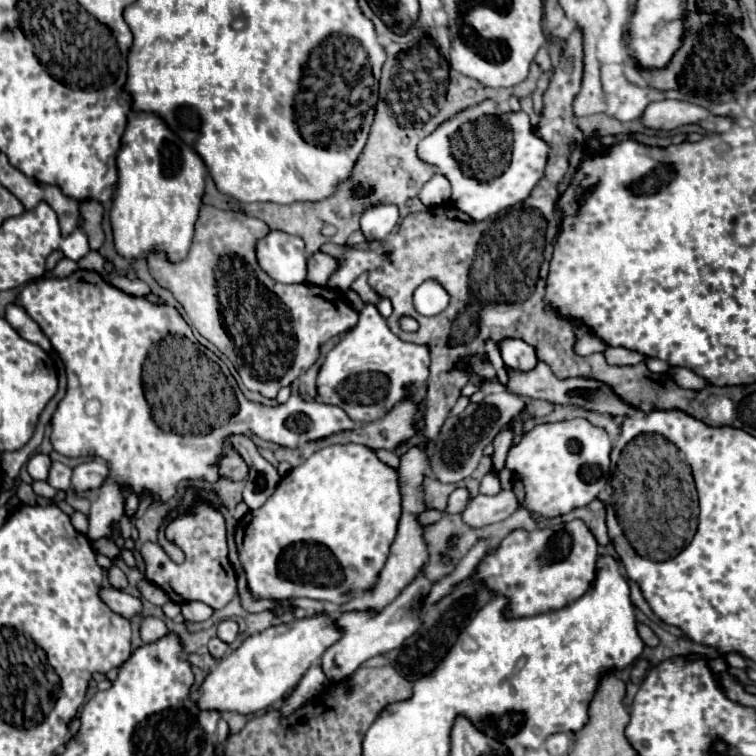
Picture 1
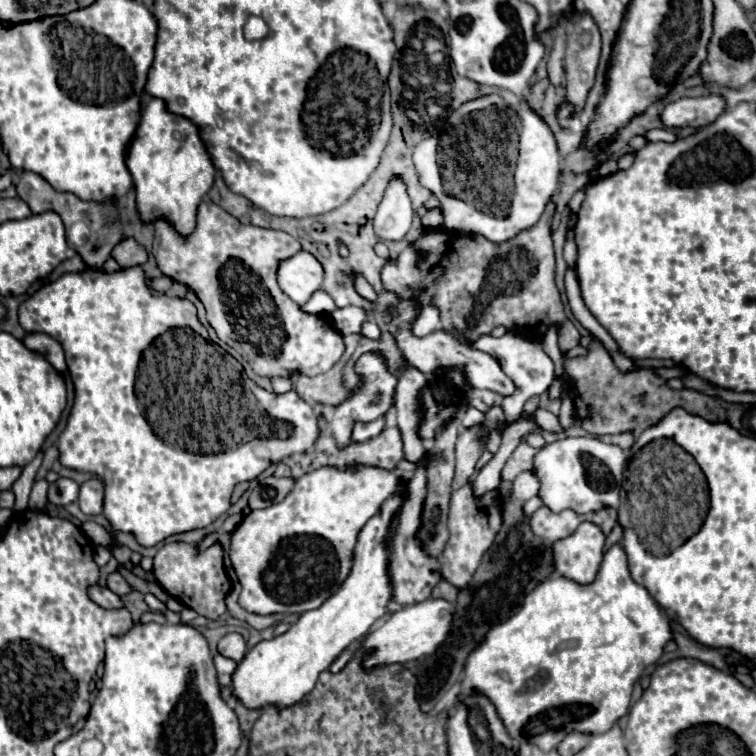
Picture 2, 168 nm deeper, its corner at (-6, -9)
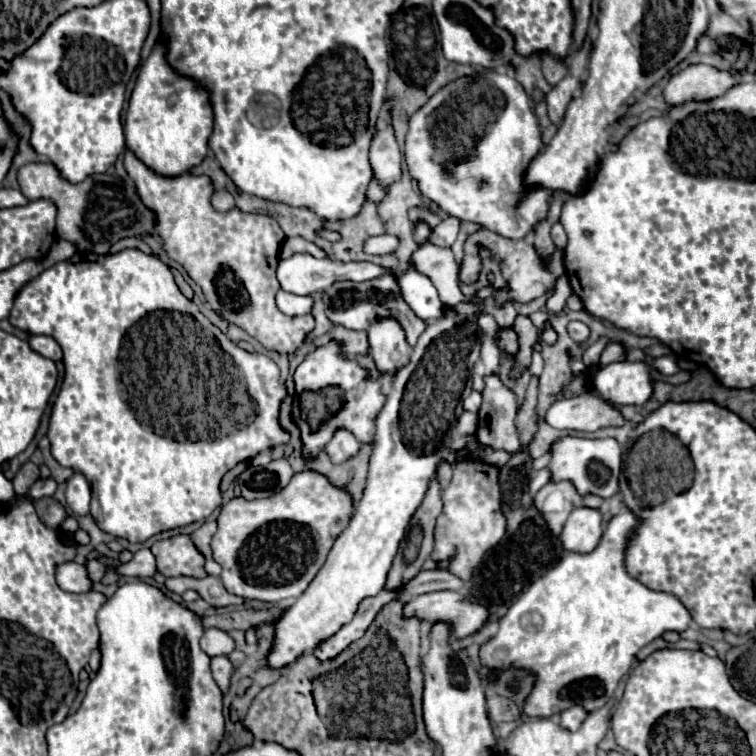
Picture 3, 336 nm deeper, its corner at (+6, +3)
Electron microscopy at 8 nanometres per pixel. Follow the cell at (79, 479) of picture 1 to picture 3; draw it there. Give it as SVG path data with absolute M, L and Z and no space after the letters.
M76 472L66 482L66 502L76 514L88 514L90 512L90 486L88 486L84 474Z

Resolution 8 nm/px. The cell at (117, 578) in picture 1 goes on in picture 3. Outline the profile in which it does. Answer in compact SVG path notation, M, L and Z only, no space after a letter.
M88 560L86 568L88 568L88 574L90 574L92 582L100 582L102 576L104 576L104 572L106 572L106 566L100 560Z

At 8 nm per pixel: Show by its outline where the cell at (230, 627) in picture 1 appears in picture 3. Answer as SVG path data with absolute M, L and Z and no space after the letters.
M208 628L204 630L200 646L208 656L228 656L234 650L234 640L220 628Z

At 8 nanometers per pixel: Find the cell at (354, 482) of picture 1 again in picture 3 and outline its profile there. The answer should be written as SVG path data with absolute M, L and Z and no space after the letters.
M314 470L296 472L286 488L274 496L260 500L232 498L222 506L218 516L218 532L212 538L214 560L222 566L222 582L230 594L242 596L246 600L260 602L282 602L298 598L304 588L314 580L326 556L336 540L336 536L348 526L348 520L354 514L354 498L348 490L334 486L324 474Z

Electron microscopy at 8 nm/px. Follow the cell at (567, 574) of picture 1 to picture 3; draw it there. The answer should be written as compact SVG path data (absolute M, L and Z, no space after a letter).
M576 508L560 534L562 548L568 552L588 554L596 548L602 536L602 514L592 508Z

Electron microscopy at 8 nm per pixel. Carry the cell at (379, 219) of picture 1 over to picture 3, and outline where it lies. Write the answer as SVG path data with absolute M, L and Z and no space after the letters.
M388 124L388 126L378 130L378 134L370 146L370 166L372 166L374 178L382 186L390 188L402 176L400 162L402 162L402 154L400 154L400 148L396 144L392 126Z

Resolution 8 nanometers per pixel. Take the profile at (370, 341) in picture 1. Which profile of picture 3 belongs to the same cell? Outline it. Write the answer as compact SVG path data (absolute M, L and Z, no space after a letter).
M338 428L332 436L332 440L326 444L326 454L330 456L332 462L340 464L344 460L348 460L350 456L354 456L360 448L360 442L352 436L352 432Z

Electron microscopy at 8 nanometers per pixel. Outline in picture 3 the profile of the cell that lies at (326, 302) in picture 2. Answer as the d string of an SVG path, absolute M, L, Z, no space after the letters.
M280 290L276 296L276 304L288 316L304 316L304 314L312 312L314 300L312 300L312 296L296 296L296 294Z

